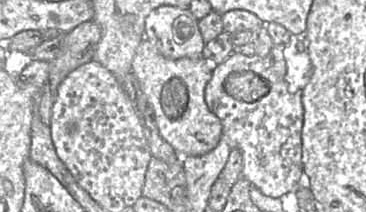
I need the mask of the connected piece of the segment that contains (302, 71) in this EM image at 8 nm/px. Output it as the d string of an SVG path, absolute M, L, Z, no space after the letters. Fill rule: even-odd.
M306 33L291 34L290 41L283 47L283 55L287 68L285 80L291 87L303 90L313 71Z

